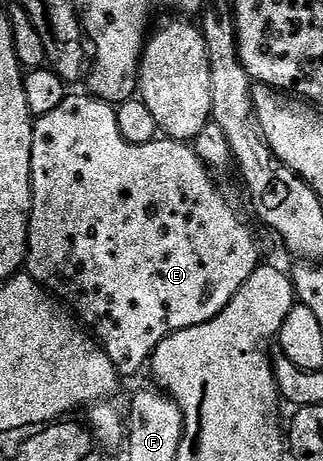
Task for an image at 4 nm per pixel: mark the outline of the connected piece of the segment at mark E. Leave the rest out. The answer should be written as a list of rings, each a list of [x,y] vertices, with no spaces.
[[[91,93],[65,94],[58,109],[39,116],[32,128],[32,208],[28,214],[28,253],[26,271],[45,291],[51,293],[61,304],[74,312],[75,318],[94,336],[100,348],[110,357],[121,376],[136,375],[145,370],[154,350],[167,335],[194,325],[210,321],[242,289],[242,285],[261,266],[260,247],[252,231],[240,220],[240,215],[228,204],[228,199],[216,188],[213,172],[199,159],[187,142],[167,137],[157,137],[151,143],[134,145],[122,137],[118,129],[116,107],[96,98]]]

